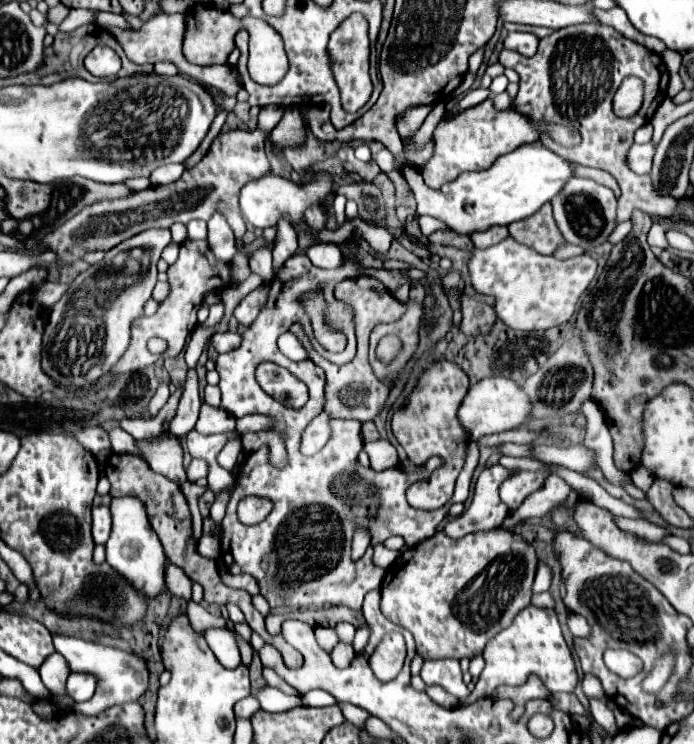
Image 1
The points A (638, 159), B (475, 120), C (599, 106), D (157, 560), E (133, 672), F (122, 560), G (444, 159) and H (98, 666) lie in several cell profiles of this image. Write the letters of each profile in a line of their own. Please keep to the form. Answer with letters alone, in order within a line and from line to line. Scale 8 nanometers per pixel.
A
B G
C
D F
E H

